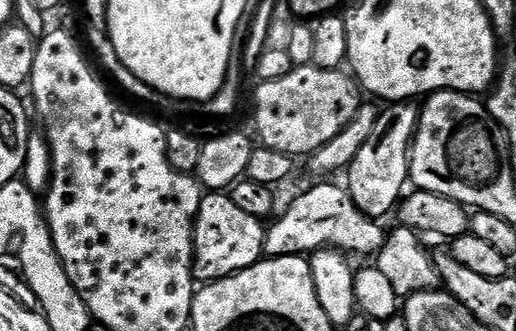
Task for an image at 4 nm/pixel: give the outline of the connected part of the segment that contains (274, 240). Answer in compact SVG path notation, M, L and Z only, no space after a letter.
M315 185L315 205L305 205L299 200L285 212L278 214L266 226L267 234L263 251L267 257L298 257L310 255L319 249L339 249L347 255L353 253L378 254L383 245L385 229L382 229L376 218L365 215L353 203L351 196L347 194L346 188L339 185Z

